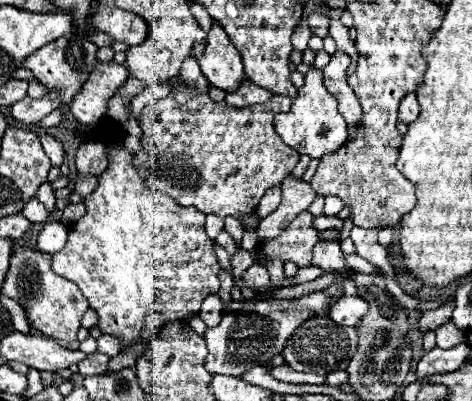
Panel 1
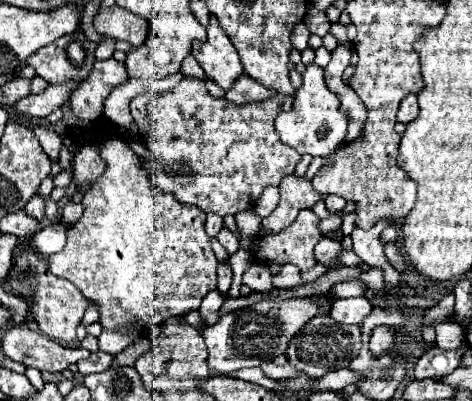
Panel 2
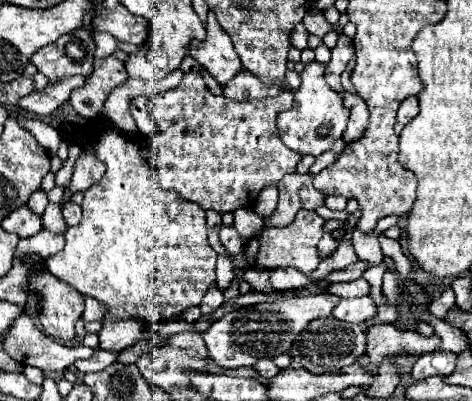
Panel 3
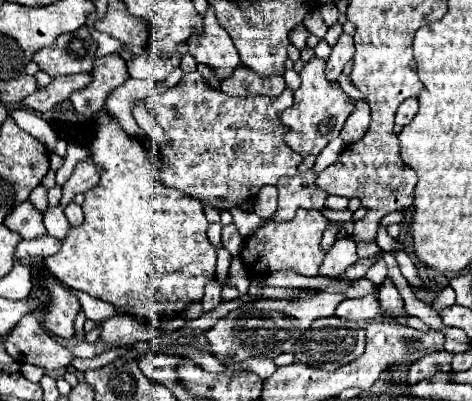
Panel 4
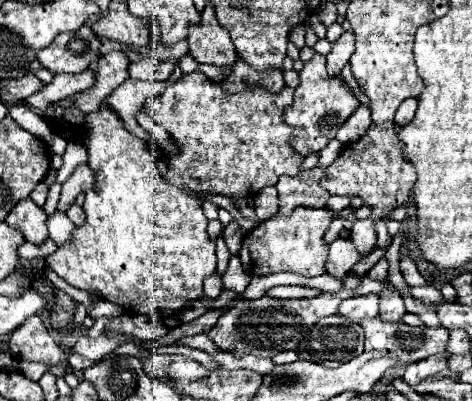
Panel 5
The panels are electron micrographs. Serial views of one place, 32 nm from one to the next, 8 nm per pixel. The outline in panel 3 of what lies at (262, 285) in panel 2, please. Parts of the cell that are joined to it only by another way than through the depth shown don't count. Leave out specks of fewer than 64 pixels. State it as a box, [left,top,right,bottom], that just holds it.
[244,268,272,290]

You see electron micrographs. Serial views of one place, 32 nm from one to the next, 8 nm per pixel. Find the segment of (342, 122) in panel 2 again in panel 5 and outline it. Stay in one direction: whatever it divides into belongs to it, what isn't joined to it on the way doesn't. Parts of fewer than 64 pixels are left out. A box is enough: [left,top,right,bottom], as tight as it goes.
[284,54,360,156]

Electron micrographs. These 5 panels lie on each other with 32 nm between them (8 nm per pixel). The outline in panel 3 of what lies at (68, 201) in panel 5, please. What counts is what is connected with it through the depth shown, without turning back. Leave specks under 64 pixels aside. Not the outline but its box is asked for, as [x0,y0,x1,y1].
[64,152,104,202]

